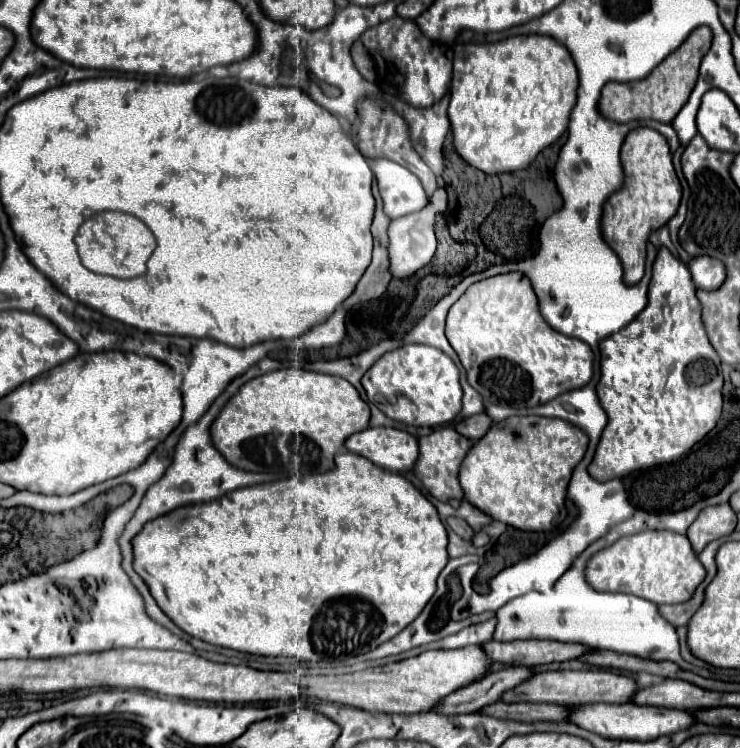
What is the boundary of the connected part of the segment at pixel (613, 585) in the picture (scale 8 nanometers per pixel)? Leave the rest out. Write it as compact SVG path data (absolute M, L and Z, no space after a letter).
M645 530L619 538L599 554L591 556L585 566L585 580L601 592L625 592L641 596L653 604L679 604L693 596L705 576L689 540L683 534L667 530Z

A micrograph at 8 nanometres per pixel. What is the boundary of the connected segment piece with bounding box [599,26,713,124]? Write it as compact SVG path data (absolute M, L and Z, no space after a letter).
M699 26L647 78L643 78L639 82L627 82L627 84L607 82L601 92L599 112L617 124L627 124L631 120L657 120L657 122L671 124L673 118L677 116L677 112L689 100L689 94L697 82L699 62L707 54L707 50L711 46L711 38L713 38L711 30L707 26Z

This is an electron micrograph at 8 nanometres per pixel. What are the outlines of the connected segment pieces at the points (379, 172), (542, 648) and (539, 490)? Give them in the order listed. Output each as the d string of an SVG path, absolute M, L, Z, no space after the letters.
M367 158L379 186L383 210L389 218L419 212L427 204L427 194L417 176L387 158Z
M491 640L481 644L481 648L493 662L513 666L537 666L573 660L589 650L583 644L563 644L555 640L517 640L517 642Z
M511 416L503 422L493 422L493 428L473 444L467 452L465 460L461 462L459 484L463 488L465 500L507 526L529 530L529 532L543 532L551 530L553 518L565 504L565 490L571 478L575 464L583 458L587 450L587 434L581 432L577 426L559 420L559 418L541 418L541 416Z

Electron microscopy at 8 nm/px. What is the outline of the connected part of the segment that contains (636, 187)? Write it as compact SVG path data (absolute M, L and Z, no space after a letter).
M635 128L621 146L621 164L625 172L623 186L603 204L601 234L609 248L623 264L625 284L637 284L645 274L645 246L653 230L665 226L677 212L681 200L681 184L673 170L671 152L665 136L653 128Z

